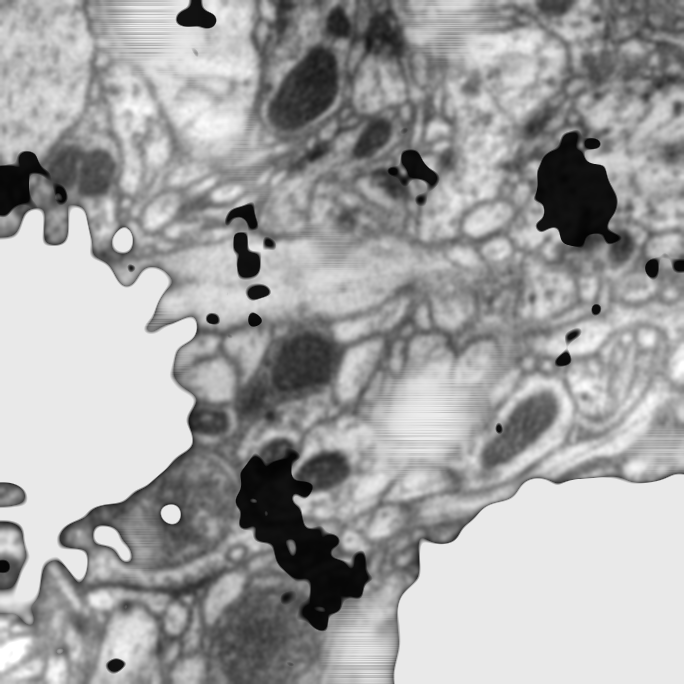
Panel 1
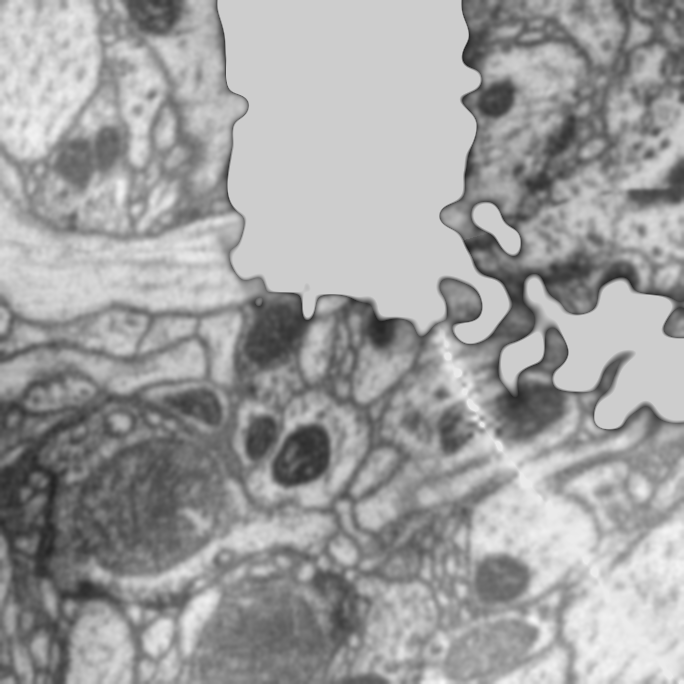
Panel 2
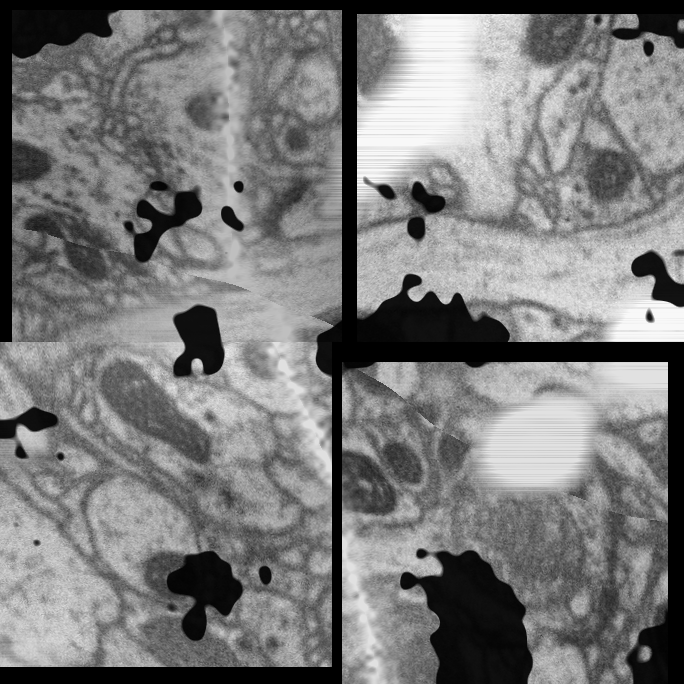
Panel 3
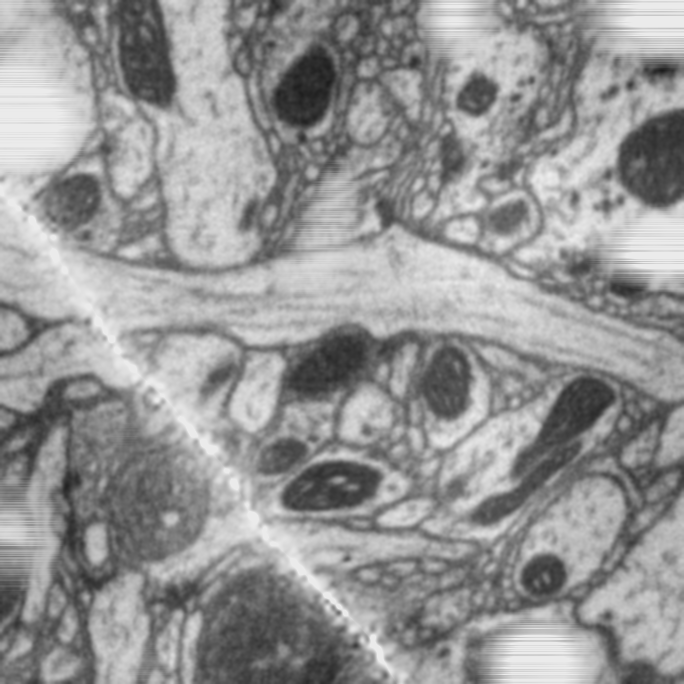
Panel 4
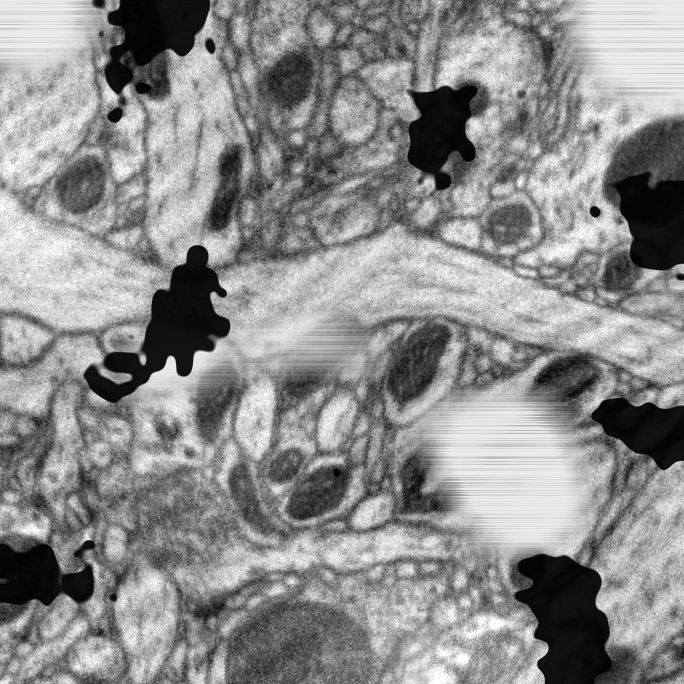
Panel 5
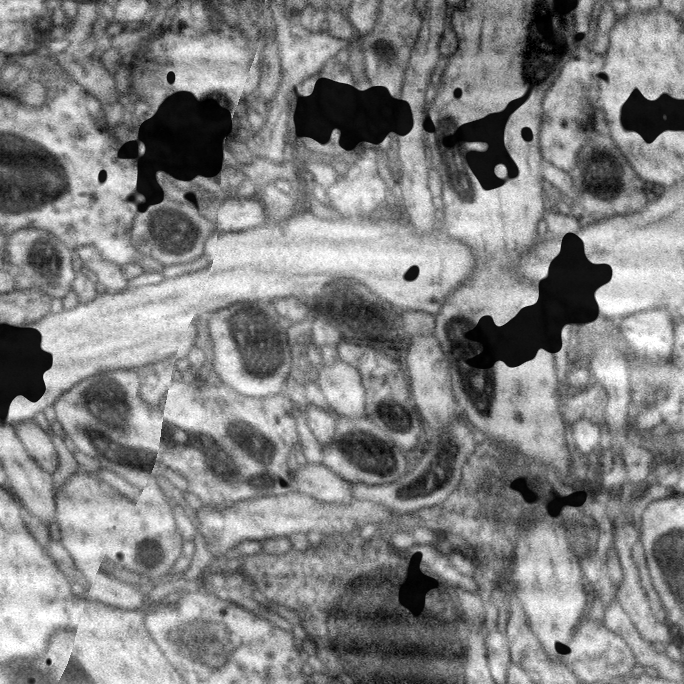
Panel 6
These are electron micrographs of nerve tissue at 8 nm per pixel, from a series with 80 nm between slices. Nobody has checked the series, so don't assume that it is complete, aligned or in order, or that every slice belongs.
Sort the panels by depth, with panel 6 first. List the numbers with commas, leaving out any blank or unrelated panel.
6, 5, 4, 3, 2, 1

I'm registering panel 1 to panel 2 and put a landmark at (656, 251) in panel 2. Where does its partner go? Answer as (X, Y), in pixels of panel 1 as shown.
(659, 216)

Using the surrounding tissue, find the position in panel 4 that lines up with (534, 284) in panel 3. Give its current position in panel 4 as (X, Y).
(142, 312)

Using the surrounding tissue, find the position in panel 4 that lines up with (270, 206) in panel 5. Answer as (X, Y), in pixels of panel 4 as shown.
(294, 209)

